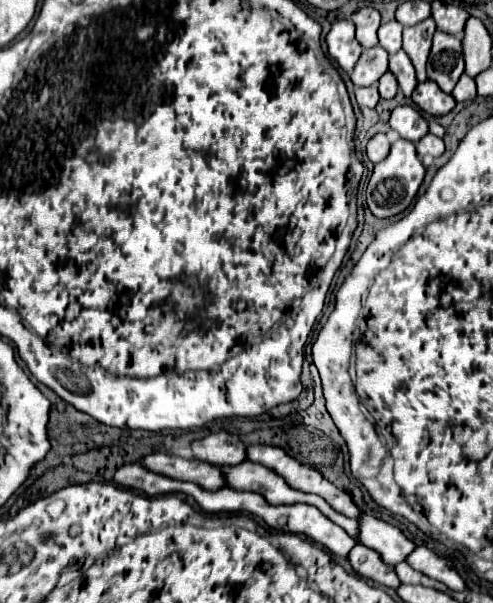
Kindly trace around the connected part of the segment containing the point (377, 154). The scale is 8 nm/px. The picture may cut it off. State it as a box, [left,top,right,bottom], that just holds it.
[367,134,389,164]

